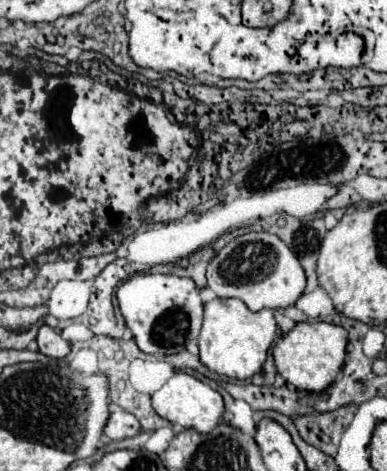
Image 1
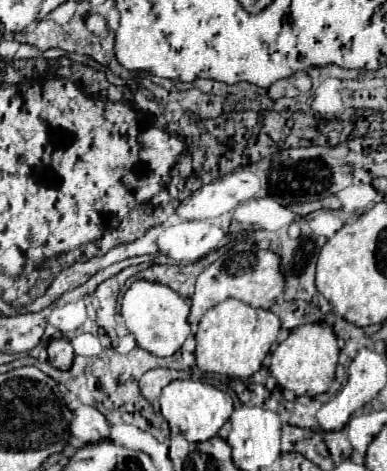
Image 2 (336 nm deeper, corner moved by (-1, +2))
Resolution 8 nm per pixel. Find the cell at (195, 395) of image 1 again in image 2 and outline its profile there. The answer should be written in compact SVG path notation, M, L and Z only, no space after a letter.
M172 381L162 389L160 395L160 409L168 425L176 431L180 431L188 441L200 443L210 437L214 437L220 427L230 419L232 415L232 397L212 385L200 383L200 381Z

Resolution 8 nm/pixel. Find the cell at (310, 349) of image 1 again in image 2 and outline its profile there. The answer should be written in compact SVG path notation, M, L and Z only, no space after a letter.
M306 323L290 331L288 339L284 339L274 351L270 361L270 373L276 377L282 389L292 391L296 397L316 397L326 393L334 381L336 363L338 363L338 337L334 329L326 323Z

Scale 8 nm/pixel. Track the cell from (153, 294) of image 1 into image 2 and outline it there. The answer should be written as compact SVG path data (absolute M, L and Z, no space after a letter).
M146 279L134 281L122 297L120 313L124 315L126 329L136 337L138 347L142 347L148 353L154 353L156 357L174 355L190 335L188 299L180 297L176 291L172 291L168 285L162 285L162 283L152 283Z

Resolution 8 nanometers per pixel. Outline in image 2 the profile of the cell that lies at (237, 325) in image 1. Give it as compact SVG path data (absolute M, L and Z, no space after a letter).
M226 299L214 305L198 323L196 329L196 365L200 371L222 373L238 379L252 377L260 367L270 347L276 343L280 319L268 309L254 309L238 299Z

